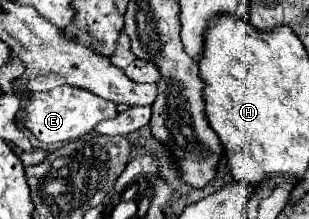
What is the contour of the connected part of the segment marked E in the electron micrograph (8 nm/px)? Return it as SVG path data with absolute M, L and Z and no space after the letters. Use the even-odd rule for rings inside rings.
M59 86L49 92L31 92L27 96L23 124L29 128L43 144L57 144L73 138L81 138L91 134L101 120L109 120L117 116L117 104L105 98L91 94L79 86Z

